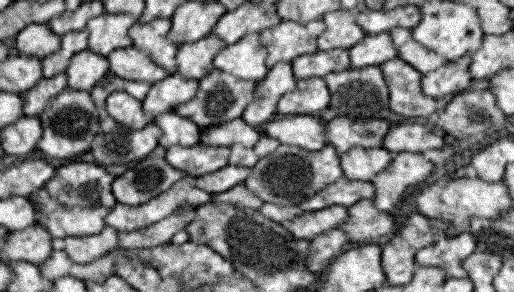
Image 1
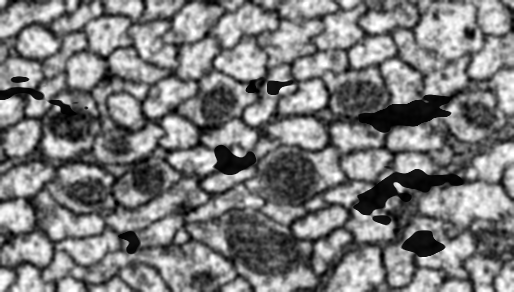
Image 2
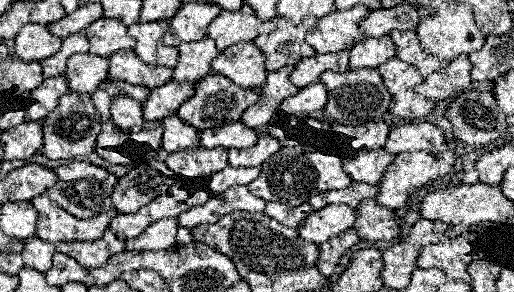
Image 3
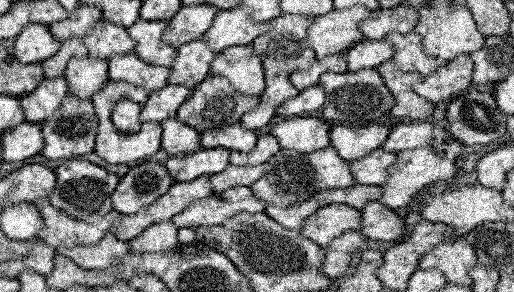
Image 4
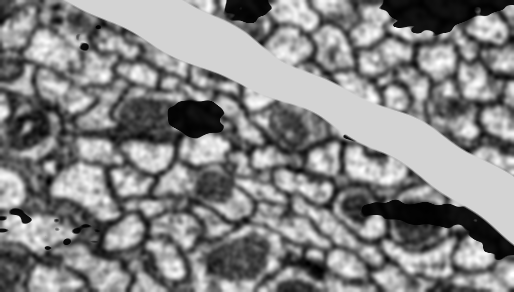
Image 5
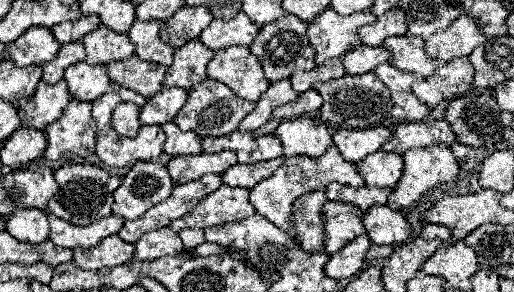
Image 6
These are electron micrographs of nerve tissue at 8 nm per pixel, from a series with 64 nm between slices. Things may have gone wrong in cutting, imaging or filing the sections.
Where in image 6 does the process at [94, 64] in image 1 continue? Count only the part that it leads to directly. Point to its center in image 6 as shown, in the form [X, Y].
[87, 82]

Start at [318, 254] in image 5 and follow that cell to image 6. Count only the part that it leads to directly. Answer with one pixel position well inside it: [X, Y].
[192, 238]

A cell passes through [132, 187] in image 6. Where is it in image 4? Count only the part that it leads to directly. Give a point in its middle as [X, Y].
[142, 187]

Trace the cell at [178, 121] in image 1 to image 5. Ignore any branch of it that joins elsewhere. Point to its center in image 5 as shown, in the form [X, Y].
[326, 161]

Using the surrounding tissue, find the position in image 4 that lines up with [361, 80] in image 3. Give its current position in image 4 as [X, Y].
[361, 80]

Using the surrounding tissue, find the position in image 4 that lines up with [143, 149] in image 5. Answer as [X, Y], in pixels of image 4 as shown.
[364, 136]

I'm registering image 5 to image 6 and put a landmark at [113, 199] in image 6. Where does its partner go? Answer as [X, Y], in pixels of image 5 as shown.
[388, 224]

